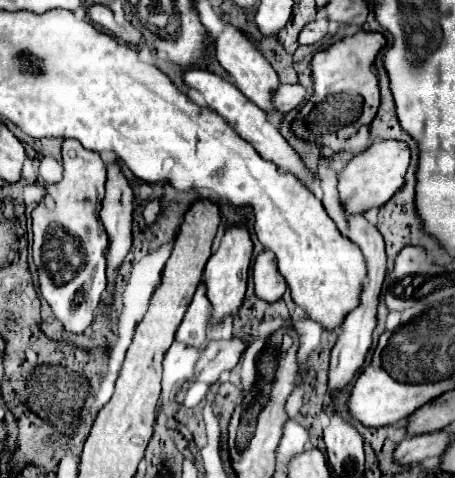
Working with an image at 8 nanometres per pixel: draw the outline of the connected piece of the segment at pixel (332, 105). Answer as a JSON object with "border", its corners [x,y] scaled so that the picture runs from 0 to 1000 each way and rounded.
{"border":[[[782,67],[756,84],[730,92],[725,100],[699,109],[686,121],[686,159],[690,159],[690,197],[659,226],[642,272],[664,289],[712,289],[712,301],[730,314],[752,314],[756,289],[774,285],[800,255],[813,259],[831,218],[835,184],[831,159],[818,138],[831,109],[848,96],[848,79],[835,67]]]}

